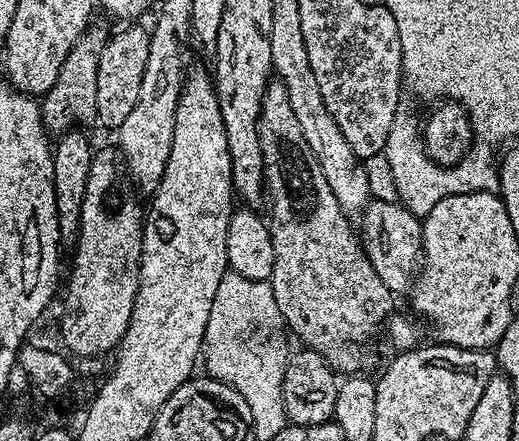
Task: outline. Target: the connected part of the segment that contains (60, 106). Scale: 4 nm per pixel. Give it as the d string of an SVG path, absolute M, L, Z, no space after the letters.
M89 26L80 35L80 41L72 47L70 54L66 54L62 70L58 70L58 80L39 101L40 118L49 133L63 134L77 126L84 126L80 124L93 123L96 120L94 97L98 94L98 58L109 35L109 29Z

